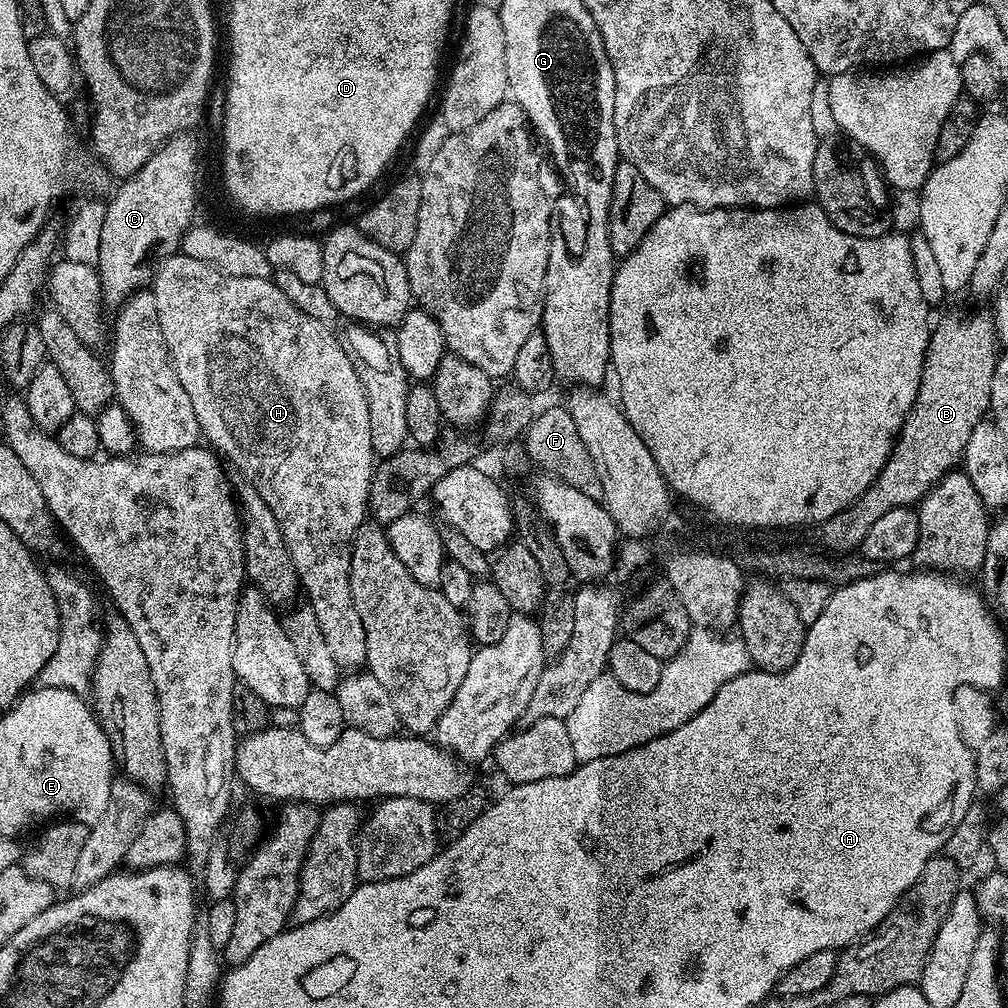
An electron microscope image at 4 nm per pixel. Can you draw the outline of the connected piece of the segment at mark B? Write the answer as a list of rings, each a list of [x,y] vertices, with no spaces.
[[[960,312],[935,321],[928,337],[924,369],[910,414],[904,419],[886,466],[846,510],[819,525],[820,540],[832,554],[855,553],[866,533],[889,510],[919,505],[925,494],[963,461],[966,442],[992,407],[992,383],[998,363],[996,322],[984,312]]]

